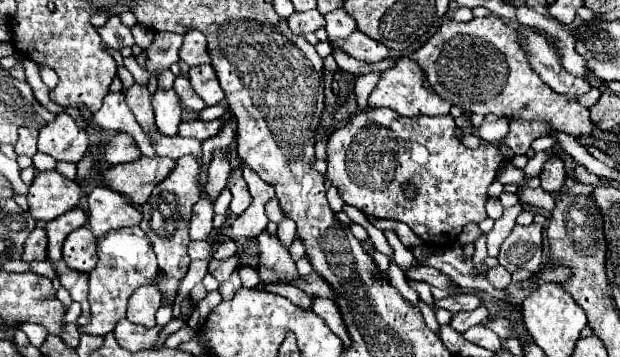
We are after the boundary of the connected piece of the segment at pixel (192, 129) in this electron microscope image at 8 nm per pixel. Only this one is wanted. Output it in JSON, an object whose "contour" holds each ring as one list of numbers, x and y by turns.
{"contour":[[193,120,193,122,181,122,179,126,179,136,189,136,189,138,197,138,197,140,207,140,213,138,221,132,221,124,223,120]]}

